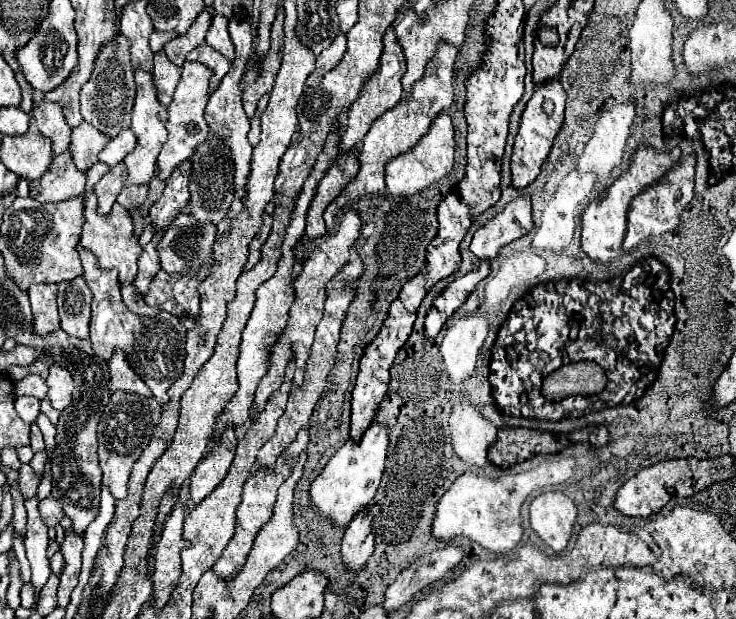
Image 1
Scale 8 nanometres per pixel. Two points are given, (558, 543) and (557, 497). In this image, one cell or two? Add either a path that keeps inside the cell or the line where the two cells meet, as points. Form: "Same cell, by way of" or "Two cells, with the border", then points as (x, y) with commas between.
Same cell, by way of (552, 520)

